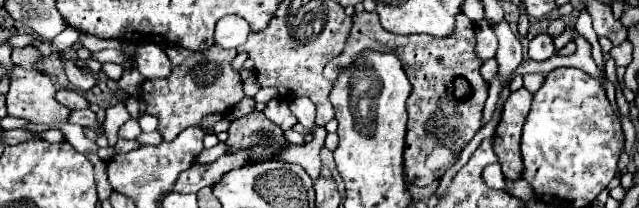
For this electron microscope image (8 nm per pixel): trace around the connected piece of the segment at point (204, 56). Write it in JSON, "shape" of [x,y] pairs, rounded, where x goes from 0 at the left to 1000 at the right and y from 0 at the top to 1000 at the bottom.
{"shape":[[[335,212],[326,240],[288,240],[285,221],[266,221],[260,240],[269,346],[263,375],[250,385],[225,385],[219,413],[219,481],[228,500],[228,548],[247,567],[247,635],[257,683],[269,683],[285,625],[297,606],[310,606],[319,625],[316,577],[329,548],[354,548],[363,510],[369,510],[382,471],[376,346],[363,327],[363,288],[369,279],[369,240],[354,240]]]}

